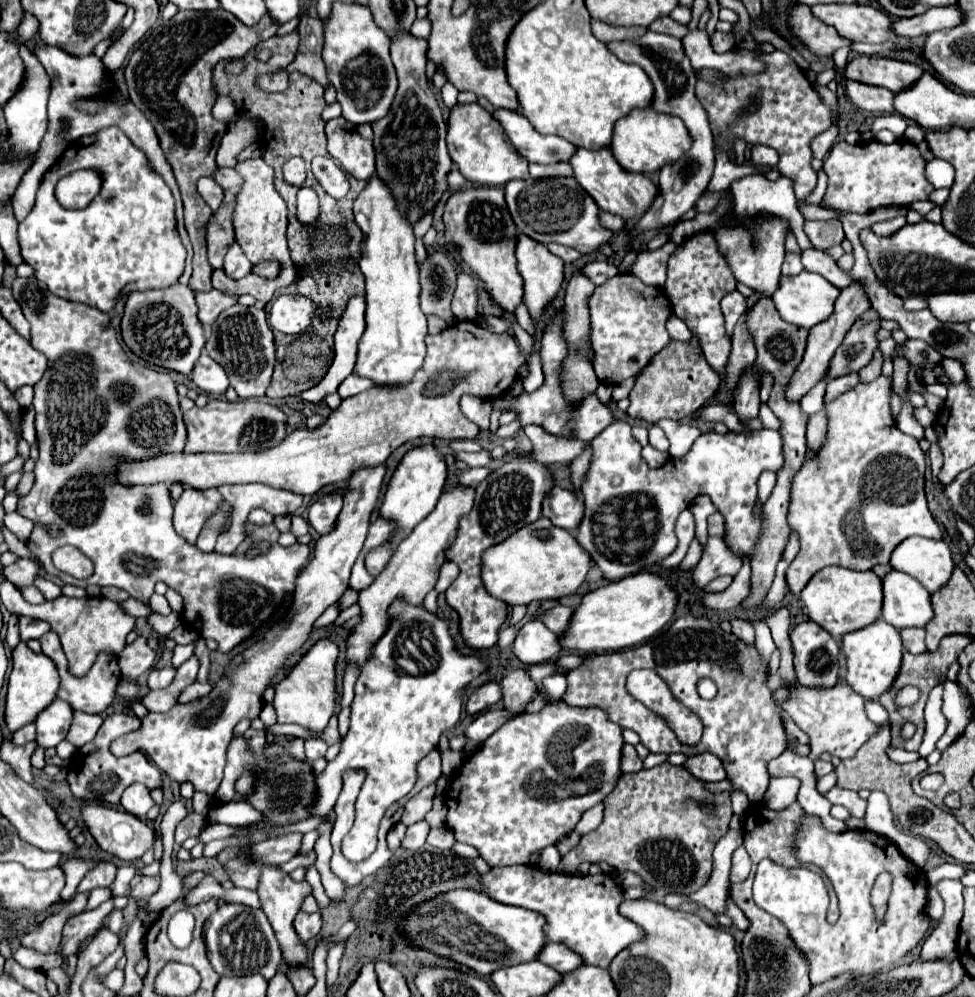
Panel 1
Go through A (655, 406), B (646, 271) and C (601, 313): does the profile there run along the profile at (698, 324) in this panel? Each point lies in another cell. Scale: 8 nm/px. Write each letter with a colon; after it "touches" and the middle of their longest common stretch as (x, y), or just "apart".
A: touches (705, 358)
B: touches (667, 266)
C: touches (668, 300)

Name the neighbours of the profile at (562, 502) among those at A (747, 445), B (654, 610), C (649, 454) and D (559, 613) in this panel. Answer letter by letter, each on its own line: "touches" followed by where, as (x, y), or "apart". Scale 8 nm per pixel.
A: touches (583, 515)
B: apart
C: apart
D: apart

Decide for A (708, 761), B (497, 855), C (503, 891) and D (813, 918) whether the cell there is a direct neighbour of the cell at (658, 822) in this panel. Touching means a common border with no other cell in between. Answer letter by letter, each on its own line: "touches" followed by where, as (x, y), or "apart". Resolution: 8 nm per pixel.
A: touches (691, 774)
B: touches (613, 788)
C: touches (565, 873)
D: apart

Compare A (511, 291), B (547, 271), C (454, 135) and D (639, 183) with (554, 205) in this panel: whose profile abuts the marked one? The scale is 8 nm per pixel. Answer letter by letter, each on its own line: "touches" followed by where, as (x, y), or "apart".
A: touches (509, 210)
B: touches (532, 237)
C: touches (516, 178)
D: touches (587, 193)

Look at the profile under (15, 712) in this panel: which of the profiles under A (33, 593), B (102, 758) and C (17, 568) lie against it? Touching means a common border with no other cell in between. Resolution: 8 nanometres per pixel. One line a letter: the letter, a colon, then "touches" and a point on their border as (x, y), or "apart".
A: apart
B: apart
C: apart

